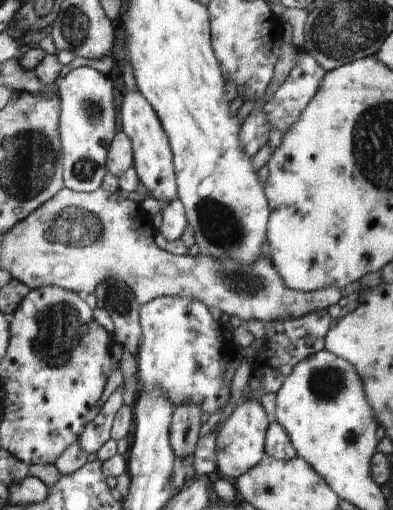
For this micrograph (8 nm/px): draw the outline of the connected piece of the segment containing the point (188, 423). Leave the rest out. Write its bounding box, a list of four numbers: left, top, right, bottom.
[170,402,202,458]

